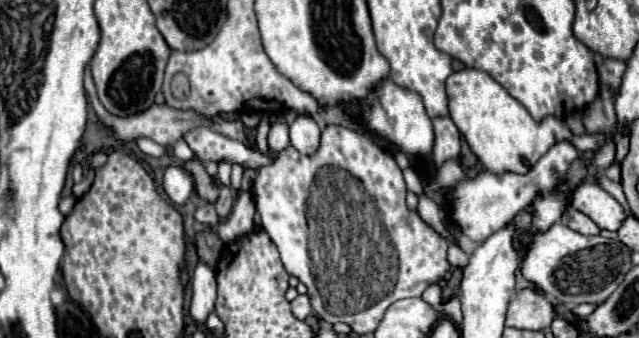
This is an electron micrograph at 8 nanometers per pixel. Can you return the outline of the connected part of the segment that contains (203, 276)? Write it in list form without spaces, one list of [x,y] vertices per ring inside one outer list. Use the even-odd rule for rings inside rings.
[[[198,262],[192,274],[192,306],[190,314],[196,322],[204,322],[216,302],[216,272],[206,262]]]

